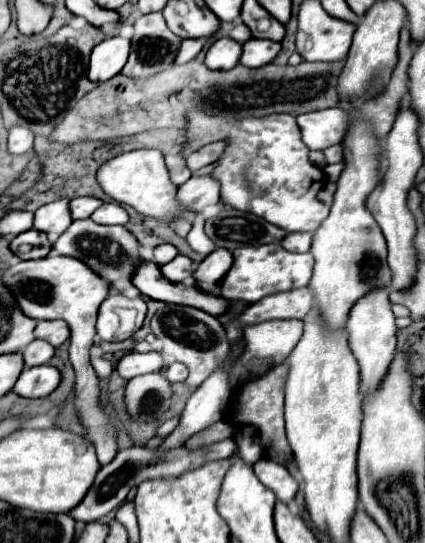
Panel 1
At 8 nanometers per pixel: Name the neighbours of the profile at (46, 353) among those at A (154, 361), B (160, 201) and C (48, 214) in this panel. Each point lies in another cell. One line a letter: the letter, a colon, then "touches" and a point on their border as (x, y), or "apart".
A: apart
B: apart
C: apart

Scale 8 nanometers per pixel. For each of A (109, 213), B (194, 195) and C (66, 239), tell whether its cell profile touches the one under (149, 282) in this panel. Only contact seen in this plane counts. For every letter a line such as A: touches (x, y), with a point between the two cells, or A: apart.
A: apart
B: apart
C: touches (134, 268)

